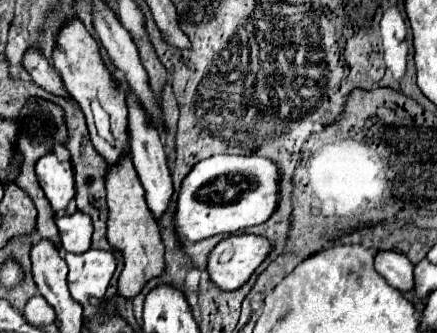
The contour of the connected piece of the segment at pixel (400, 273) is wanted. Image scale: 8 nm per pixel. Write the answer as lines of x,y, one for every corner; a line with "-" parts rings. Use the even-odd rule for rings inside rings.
379,250
373,264
375,270
387,278
389,286
401,292
409,292
413,288
413,264
405,254
397,254
395,250

